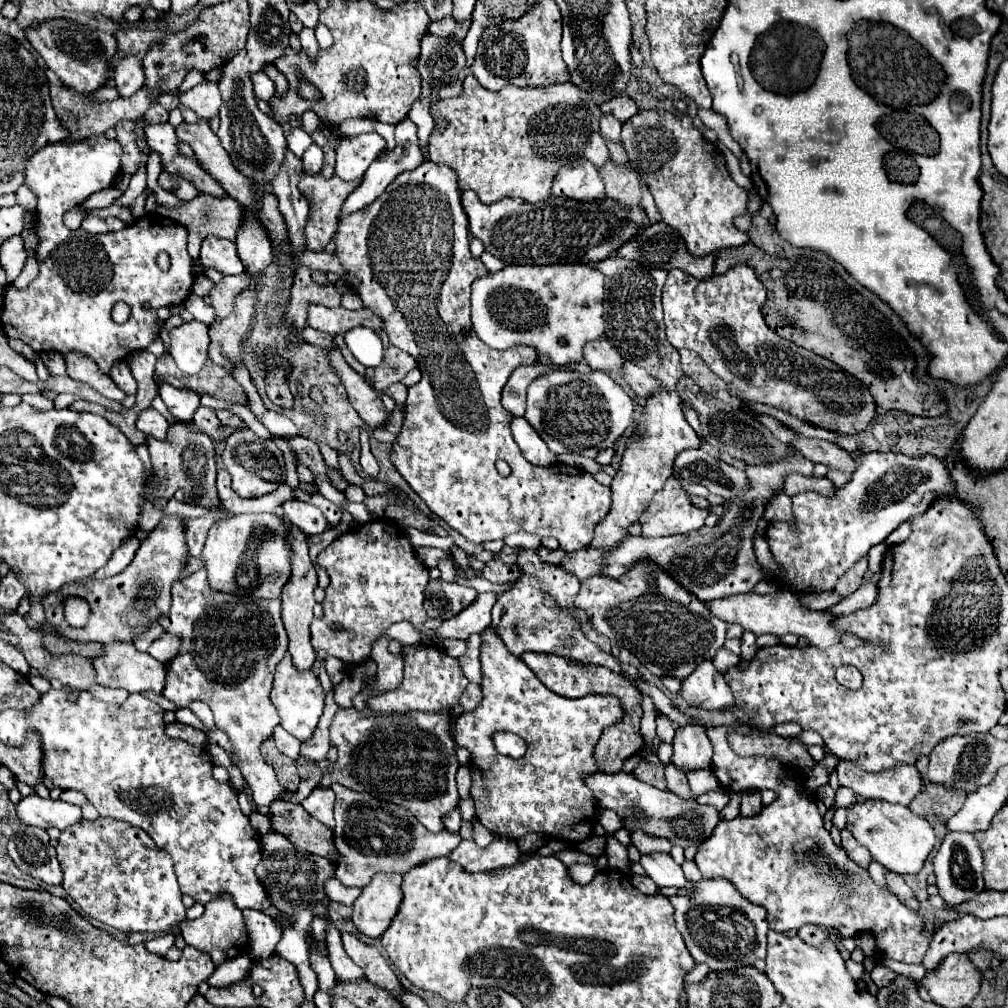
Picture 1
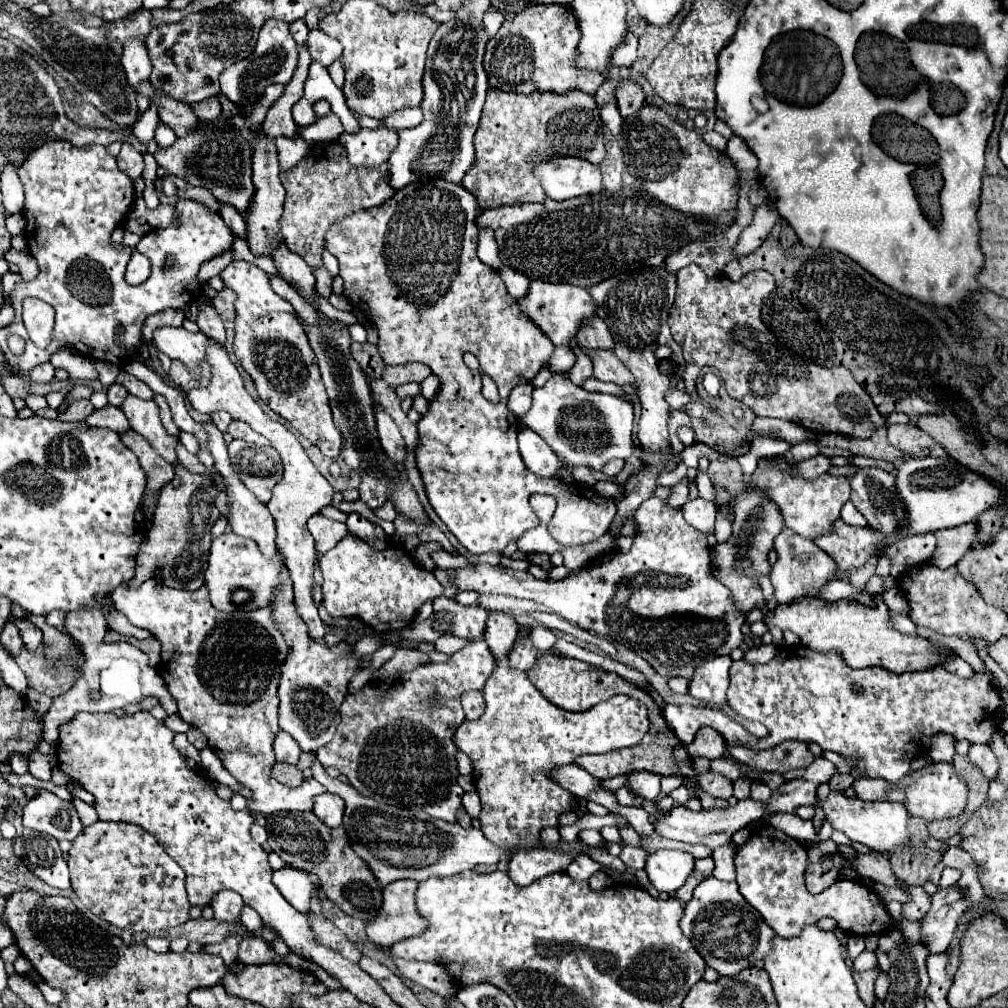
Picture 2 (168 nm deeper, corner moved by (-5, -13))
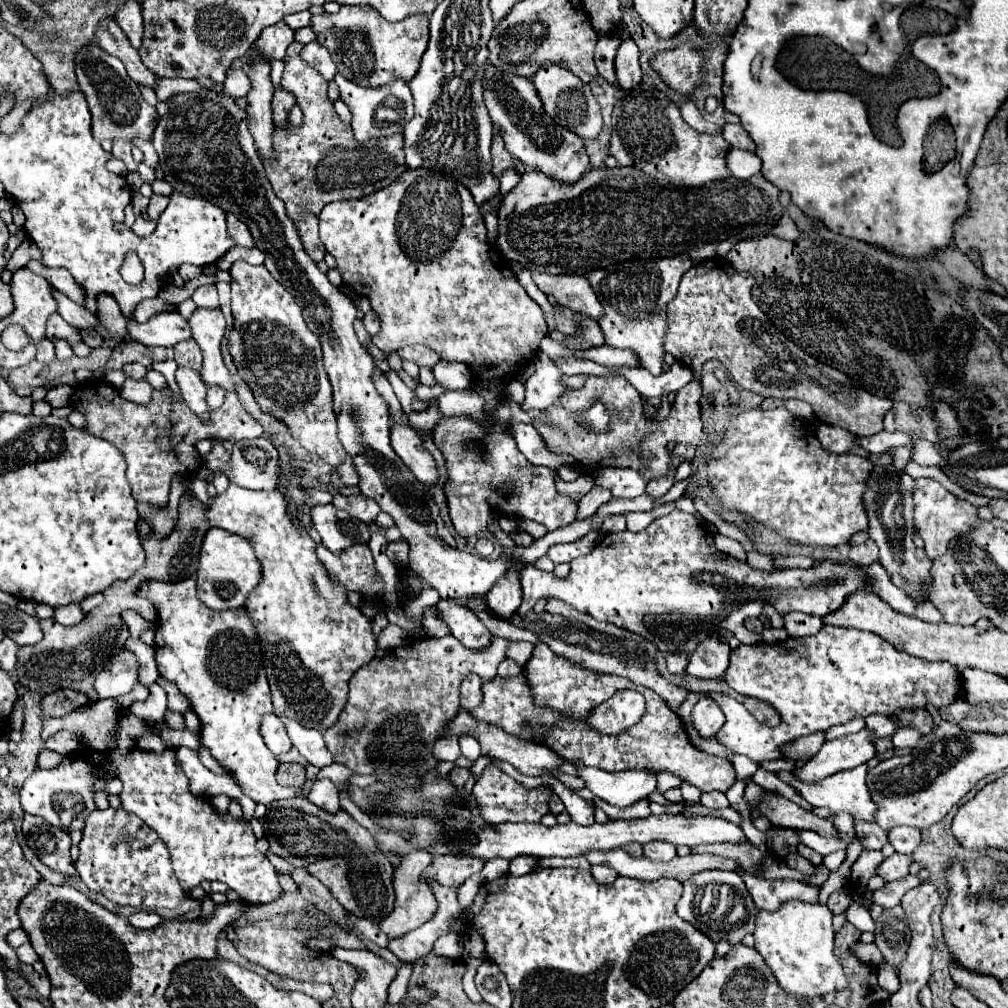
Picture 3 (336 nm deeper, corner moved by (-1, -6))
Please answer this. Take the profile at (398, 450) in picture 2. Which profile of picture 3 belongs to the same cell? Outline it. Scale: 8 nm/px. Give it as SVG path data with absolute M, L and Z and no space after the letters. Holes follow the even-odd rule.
M392 424L390 426L390 444L394 452L402 458L402 462L412 470L418 482L430 486L436 482L438 472L434 458L422 446L422 438L406 424Z

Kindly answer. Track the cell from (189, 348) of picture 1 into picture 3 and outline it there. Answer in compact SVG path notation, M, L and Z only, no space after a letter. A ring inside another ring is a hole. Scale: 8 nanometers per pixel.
M164 312L164 314L152 316L144 324L138 324L136 320L130 322L128 336L146 346L174 348L178 342L190 340L192 332L188 322L178 312Z

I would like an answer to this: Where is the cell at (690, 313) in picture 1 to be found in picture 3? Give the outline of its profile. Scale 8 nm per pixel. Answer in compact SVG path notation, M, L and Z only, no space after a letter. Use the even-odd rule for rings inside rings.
M716 258L710 262L694 264L680 280L680 288L676 298L668 304L668 334L664 342L664 350L672 354L678 362L686 364L692 370L694 378L700 378L702 364L706 360L720 360L726 370L730 372L732 380L740 388L752 390L764 398L798 398L812 406L814 416L830 426L840 426L850 430L856 436L872 436L882 430L884 414L892 408L892 402L886 398L878 398L868 394L864 388L854 386L852 380L842 374L840 370L818 362L816 358L808 356L802 348L798 348L792 340L788 340L780 330L772 326L772 322L758 310L752 300L752 286L756 278L752 272L736 272L724 258Z

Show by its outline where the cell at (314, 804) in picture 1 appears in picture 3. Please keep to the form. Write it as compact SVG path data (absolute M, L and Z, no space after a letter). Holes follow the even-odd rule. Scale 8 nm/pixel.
M318 780L318 782L314 782L308 800L312 804L316 804L318 808L330 812L330 814L340 810L340 806L338 806L338 788L330 780Z

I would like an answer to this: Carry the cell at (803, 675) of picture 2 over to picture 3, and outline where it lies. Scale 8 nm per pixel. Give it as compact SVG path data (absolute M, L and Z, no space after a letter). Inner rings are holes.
M822 626L814 636L786 638L776 644L740 644L730 654L724 680L738 694L768 702L780 714L776 728L762 728L750 742L752 762L776 760L784 742L824 732L854 718L870 714L896 716L928 704L940 710L964 696L960 672L948 662L922 662L898 654L878 636L836 626Z

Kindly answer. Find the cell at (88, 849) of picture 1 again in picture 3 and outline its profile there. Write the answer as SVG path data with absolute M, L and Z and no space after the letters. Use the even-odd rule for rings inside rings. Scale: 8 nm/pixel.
M120 808L94 810L86 818L78 848L80 854L74 860L76 876L88 888L100 892L116 906L132 906L138 910L154 912L160 908L176 908L186 898L186 892L180 888L172 870L166 844L134 814L126 814Z

